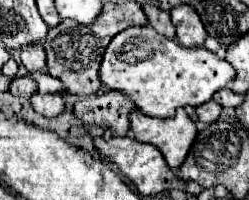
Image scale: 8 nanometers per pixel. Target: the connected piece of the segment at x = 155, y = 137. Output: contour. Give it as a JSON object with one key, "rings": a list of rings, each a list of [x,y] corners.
{"rings":[[[184,108],[172,118],[152,118],[134,110],[130,114],[130,128],[136,140],[158,146],[174,172],[180,168],[198,134],[196,124],[188,118]]]}

